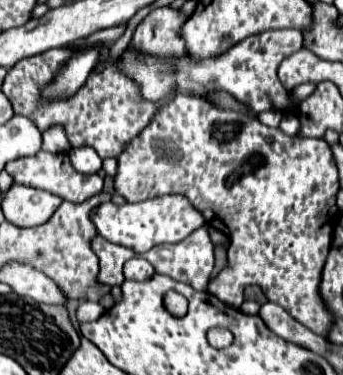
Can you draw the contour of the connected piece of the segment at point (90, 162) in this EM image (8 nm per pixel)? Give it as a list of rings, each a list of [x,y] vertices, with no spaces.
[[[82,147],[82,149],[70,149],[68,153],[72,167],[82,173],[82,175],[94,175],[102,169],[102,159],[98,157],[98,153],[90,147]]]

